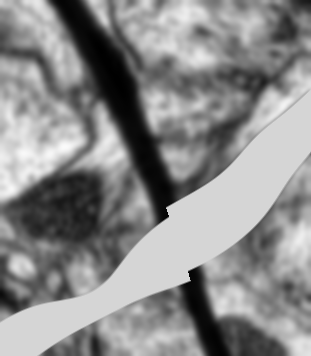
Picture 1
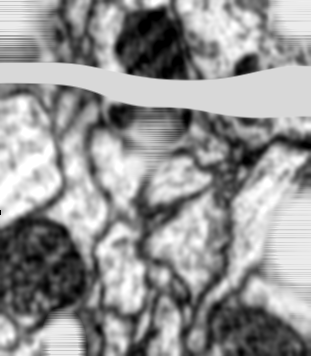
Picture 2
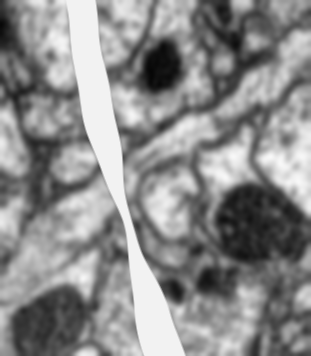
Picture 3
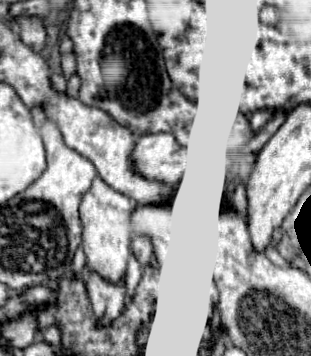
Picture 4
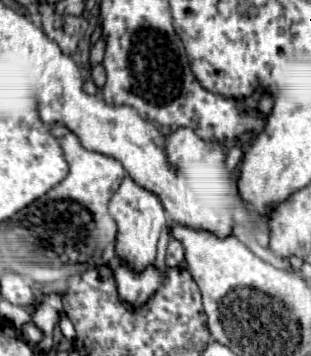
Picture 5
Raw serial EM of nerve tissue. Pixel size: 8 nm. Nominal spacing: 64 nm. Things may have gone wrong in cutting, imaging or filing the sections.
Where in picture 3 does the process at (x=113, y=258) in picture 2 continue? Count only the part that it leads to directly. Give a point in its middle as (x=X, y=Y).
(x=166, y=194)

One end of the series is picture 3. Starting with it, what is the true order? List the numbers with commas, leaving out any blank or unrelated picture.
3, 1, 5, 4, 2

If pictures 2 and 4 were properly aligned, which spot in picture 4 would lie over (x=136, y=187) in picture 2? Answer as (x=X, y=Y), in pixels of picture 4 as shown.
(x=111, y=156)

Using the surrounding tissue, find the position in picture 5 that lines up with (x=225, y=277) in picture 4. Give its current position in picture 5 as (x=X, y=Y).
(x=205, y=279)

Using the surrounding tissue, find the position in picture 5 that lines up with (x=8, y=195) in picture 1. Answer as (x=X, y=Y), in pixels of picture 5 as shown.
(x=3, y=214)

